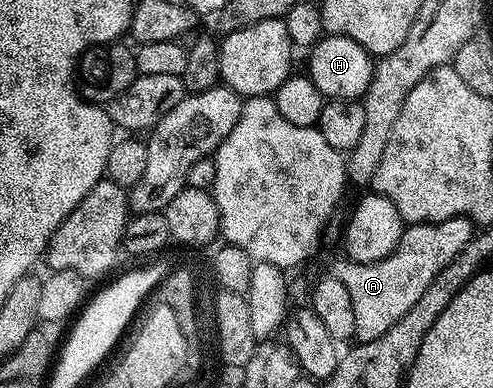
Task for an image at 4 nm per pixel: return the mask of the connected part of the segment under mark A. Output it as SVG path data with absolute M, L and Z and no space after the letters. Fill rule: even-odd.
M456 217L440 221L434 225L409 225L401 234L399 243L387 259L379 259L375 263L359 263L348 259L340 259L331 269L332 276L347 287L351 295L351 308L355 311L355 338L358 342L379 339L383 331L391 331L411 306L423 296L423 291L467 247L467 243L475 232L472 221L465 217Z

